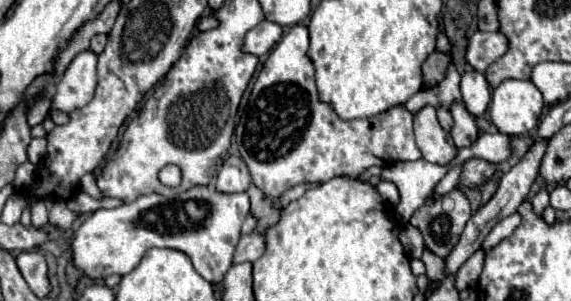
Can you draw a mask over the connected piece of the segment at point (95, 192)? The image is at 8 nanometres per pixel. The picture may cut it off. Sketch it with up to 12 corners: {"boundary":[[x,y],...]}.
{"boundary":[[87,173],[79,181],[79,191],[93,199],[103,199],[95,177]]}

